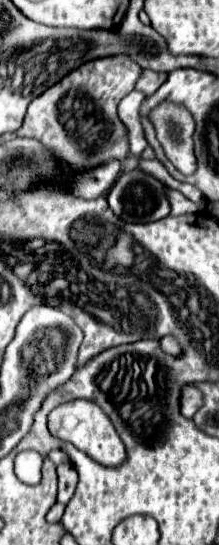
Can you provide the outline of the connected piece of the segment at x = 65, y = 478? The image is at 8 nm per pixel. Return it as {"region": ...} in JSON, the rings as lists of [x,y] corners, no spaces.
{"region":[[[60,464],[58,466],[58,502],[66,504],[74,490],[76,490],[76,482],[78,482],[78,474],[74,470],[74,466],[68,464]]]}

